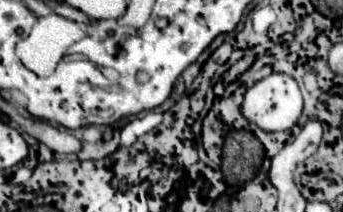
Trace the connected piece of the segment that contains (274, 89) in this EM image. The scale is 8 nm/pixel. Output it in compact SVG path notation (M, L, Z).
M270 74L258 84L254 84L246 94L244 94L244 104L242 104L242 114L254 122L258 128L268 130L268 132L280 132L288 130L296 124L296 120L302 114L302 94L294 78L286 74Z

